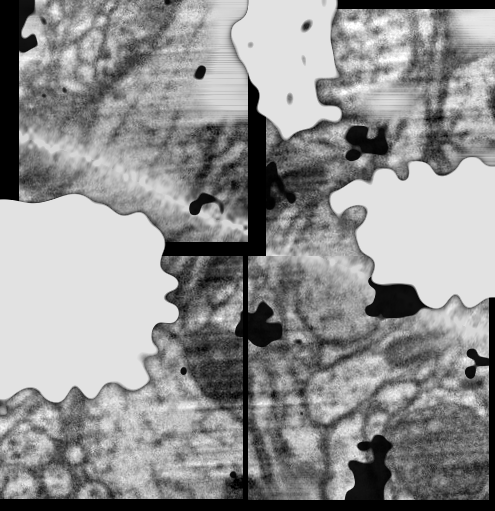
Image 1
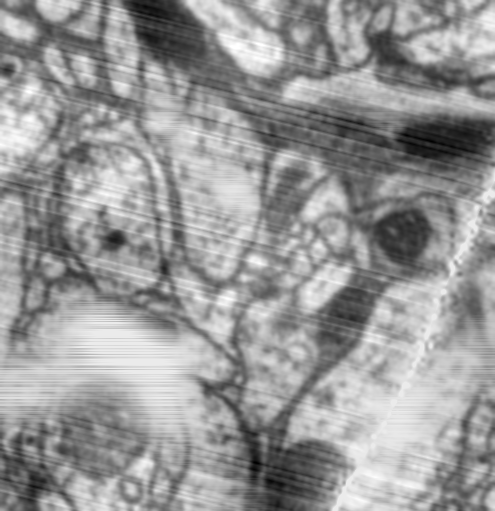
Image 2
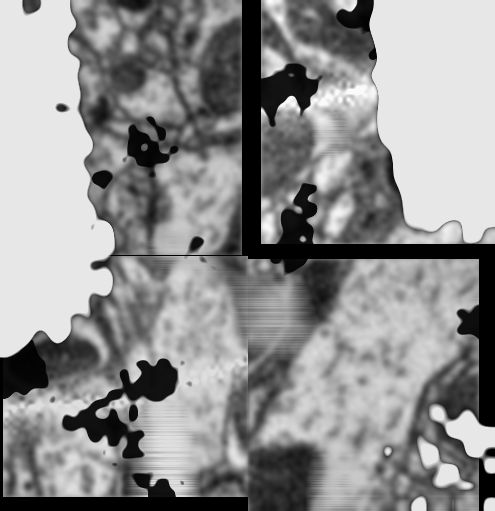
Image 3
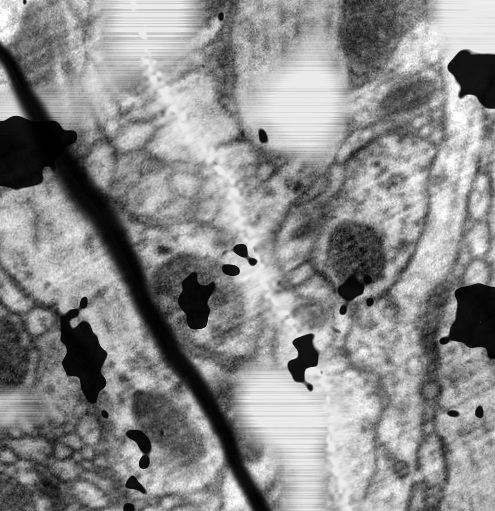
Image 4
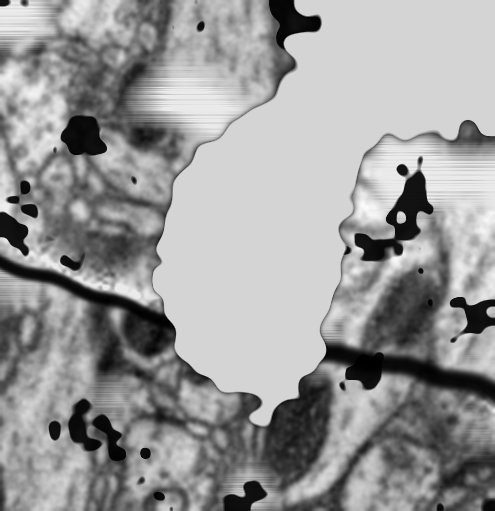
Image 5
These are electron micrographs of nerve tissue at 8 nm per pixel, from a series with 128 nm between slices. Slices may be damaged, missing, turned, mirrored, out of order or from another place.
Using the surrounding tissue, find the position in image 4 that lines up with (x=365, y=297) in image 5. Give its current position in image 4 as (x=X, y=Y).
(x=141, y=233)

